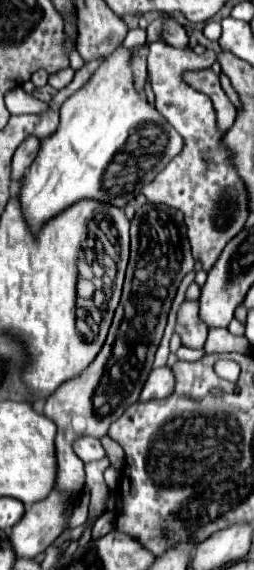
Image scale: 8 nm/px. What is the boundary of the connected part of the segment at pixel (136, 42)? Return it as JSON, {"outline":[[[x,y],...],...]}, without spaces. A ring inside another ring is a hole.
{"outline":[[[136,28],[129,30],[122,45],[126,48],[133,48],[146,43],[146,30],[141,28]]]}

